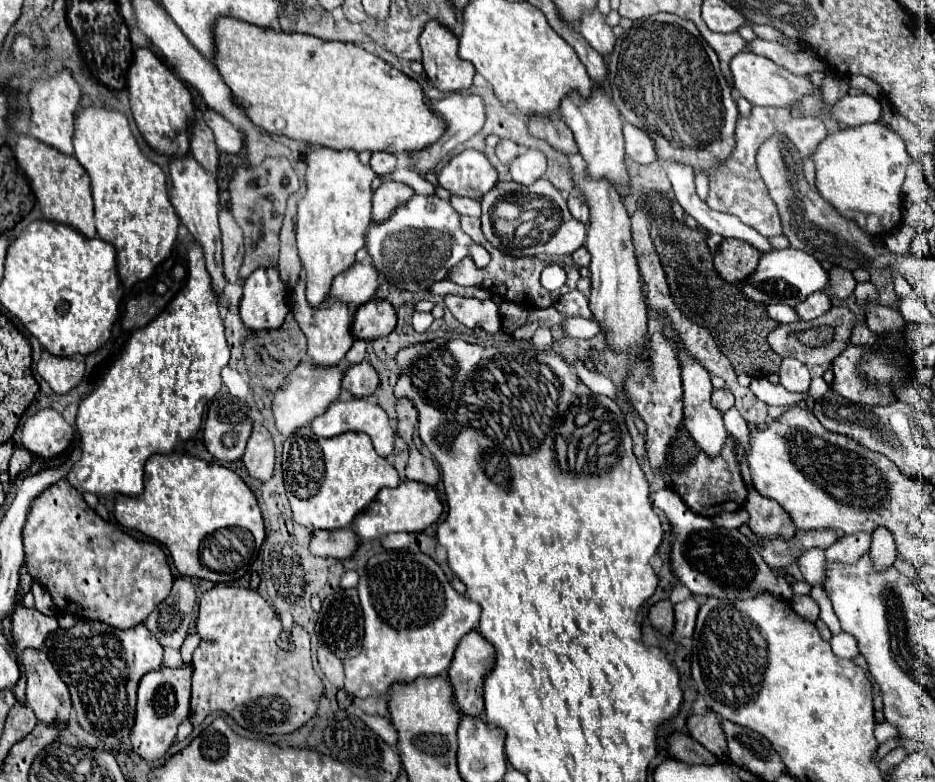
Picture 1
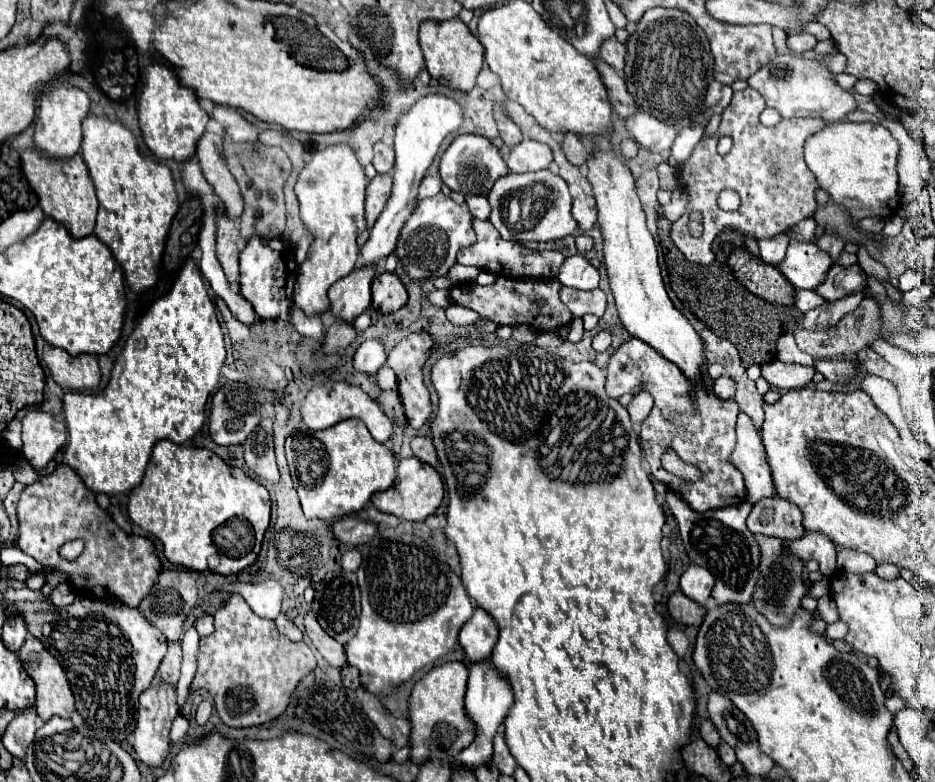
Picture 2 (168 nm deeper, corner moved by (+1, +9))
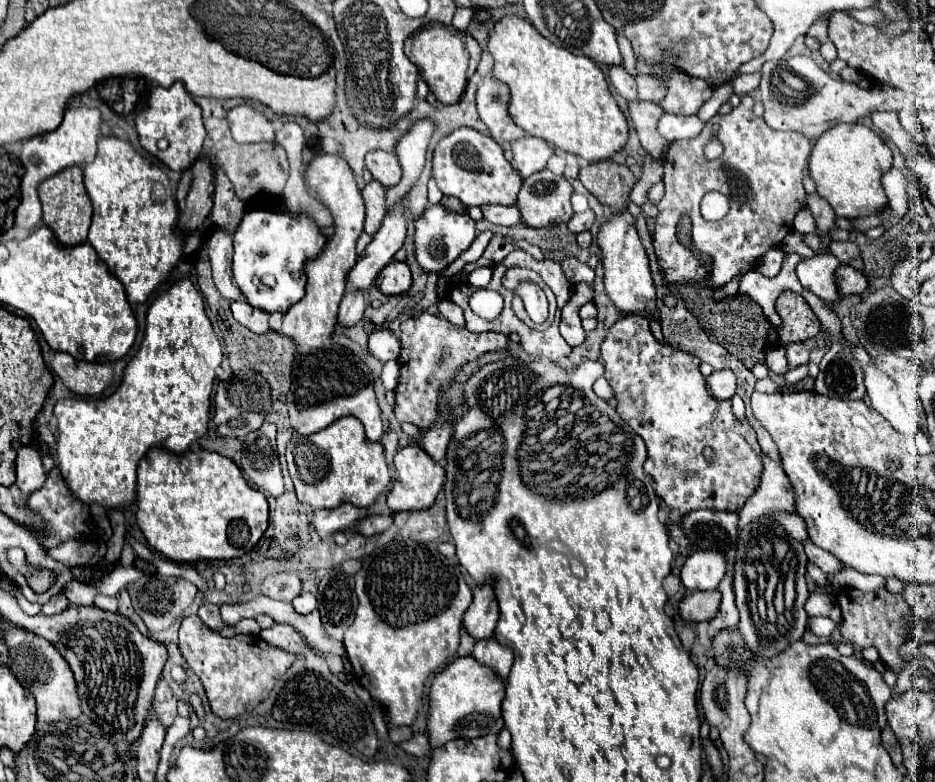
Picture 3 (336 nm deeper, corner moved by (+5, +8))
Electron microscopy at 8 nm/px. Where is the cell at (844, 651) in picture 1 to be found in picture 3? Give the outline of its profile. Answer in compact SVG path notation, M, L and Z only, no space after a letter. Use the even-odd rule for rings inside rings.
M813 616L809 618L809 630L817 636L831 636L831 632L837 628L837 624L827 616Z

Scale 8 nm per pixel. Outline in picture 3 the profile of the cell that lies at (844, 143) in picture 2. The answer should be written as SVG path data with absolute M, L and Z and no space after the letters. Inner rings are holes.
M835 124L817 138L809 156L809 174L817 192L831 204L833 212L843 218L879 214L887 208L887 194L881 186L881 174L893 164L887 144L863 124Z

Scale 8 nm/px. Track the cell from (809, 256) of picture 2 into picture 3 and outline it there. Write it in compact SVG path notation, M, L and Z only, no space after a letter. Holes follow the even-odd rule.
M815 254L813 258L805 258L797 266L797 276L803 284L803 288L817 294L825 304L839 304L841 294L839 286L835 282L835 270L841 266L841 262L831 254Z

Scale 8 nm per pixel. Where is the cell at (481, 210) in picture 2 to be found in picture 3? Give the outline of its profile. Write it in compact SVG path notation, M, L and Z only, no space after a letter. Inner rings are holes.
M485 206L483 208L485 220L491 224L501 224L501 226L515 226L521 224L521 212L513 206Z

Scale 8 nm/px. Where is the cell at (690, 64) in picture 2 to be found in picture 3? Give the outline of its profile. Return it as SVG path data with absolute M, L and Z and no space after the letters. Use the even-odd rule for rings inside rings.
M679 72L675 76L663 78L665 84L669 86L667 98L661 102L665 112L675 112L675 114L697 114L701 104L711 98L713 88L699 80L691 78L685 72Z

